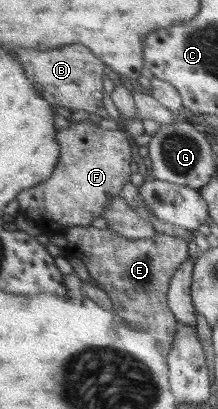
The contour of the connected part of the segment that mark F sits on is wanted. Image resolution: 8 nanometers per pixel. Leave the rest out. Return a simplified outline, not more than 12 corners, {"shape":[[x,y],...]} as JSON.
{"shape":[[92,121],[56,135],[52,176],[19,210],[88,226],[130,180],[133,137]]}

